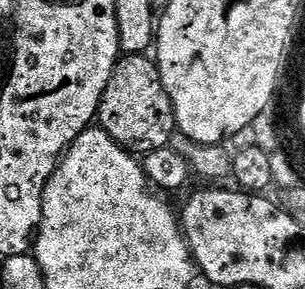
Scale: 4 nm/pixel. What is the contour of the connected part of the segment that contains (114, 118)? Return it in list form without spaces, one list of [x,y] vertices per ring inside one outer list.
[[[148,55],[125,56],[118,61],[111,82],[100,102],[98,125],[122,146],[133,146],[139,154],[168,147],[172,134],[178,129],[174,106],[162,84],[157,63]]]

